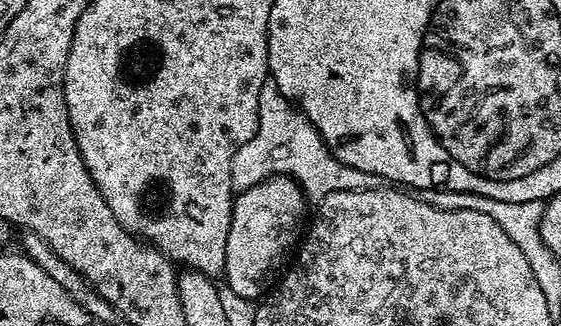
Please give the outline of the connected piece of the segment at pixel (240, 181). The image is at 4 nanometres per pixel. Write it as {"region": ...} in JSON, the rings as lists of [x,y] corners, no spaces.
{"region":[[[269,77],[258,93],[258,129],[232,158],[232,186],[237,192],[245,191],[274,175],[295,179],[305,196],[313,201],[339,191],[374,189],[382,183],[377,175],[367,175],[362,173],[362,169],[350,169],[350,165],[342,165],[342,161],[334,158],[318,129],[314,129],[299,107],[291,103]]]}

